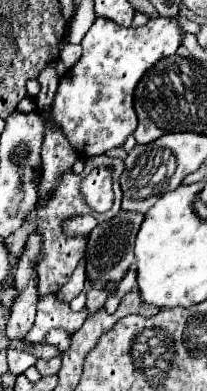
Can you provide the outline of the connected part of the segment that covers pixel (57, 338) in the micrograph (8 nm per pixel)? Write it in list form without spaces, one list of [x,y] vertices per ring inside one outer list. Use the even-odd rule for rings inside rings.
[[[52,329],[48,335],[46,335],[46,343],[50,343],[50,345],[56,345],[62,353],[68,349],[68,345],[70,345],[70,335],[66,333],[66,331],[62,331],[62,329]]]

